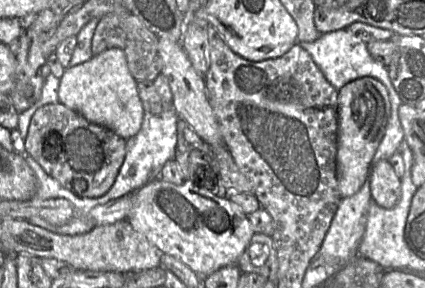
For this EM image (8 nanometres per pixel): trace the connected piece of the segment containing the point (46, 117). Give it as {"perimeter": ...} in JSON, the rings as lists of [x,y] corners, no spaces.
{"perimeter":[[[60,102],[47,104],[33,114],[24,140],[25,156],[30,156],[64,188],[81,198],[98,198],[113,186],[126,156],[126,140],[112,130],[87,121]]]}

